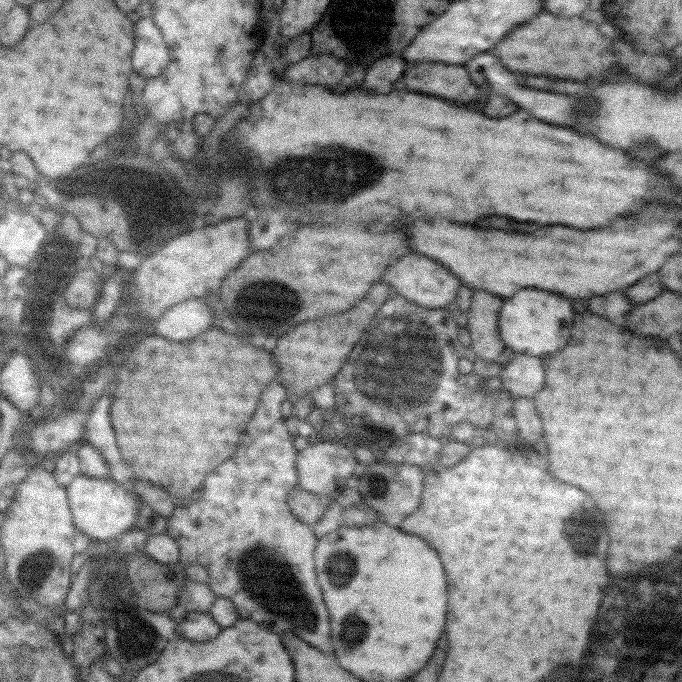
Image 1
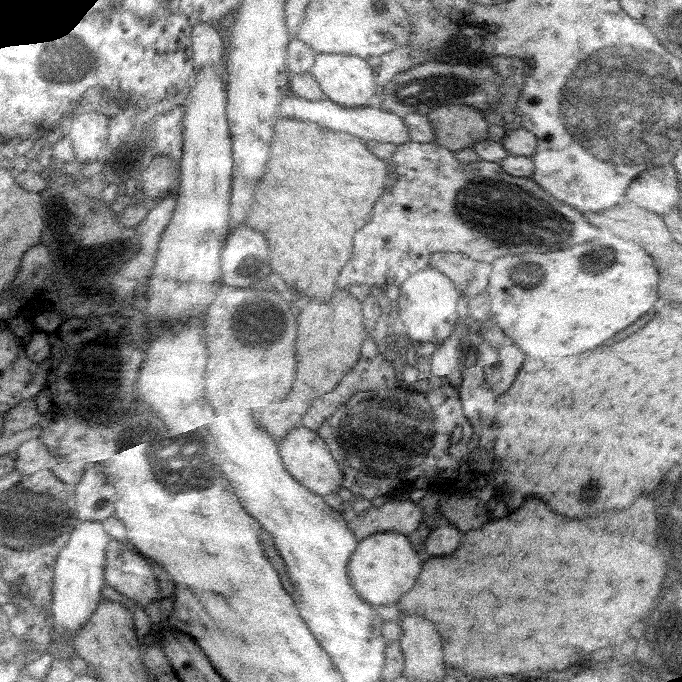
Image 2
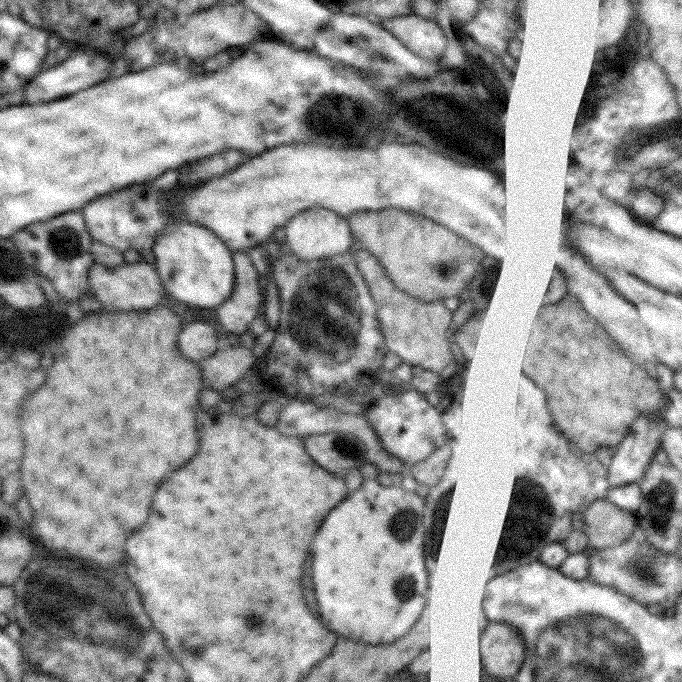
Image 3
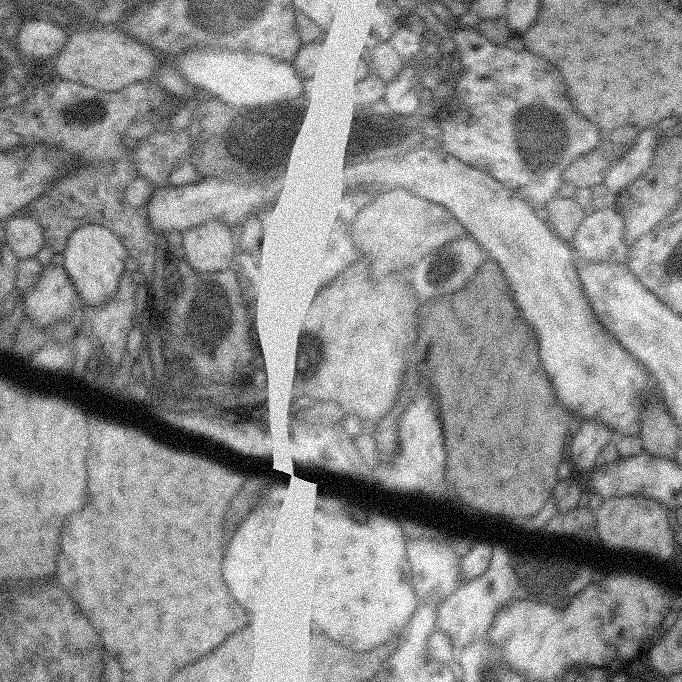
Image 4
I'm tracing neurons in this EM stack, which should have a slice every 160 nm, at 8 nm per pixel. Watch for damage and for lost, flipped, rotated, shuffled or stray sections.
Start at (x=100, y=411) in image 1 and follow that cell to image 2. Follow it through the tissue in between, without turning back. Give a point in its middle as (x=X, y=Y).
(x=384, y=126)

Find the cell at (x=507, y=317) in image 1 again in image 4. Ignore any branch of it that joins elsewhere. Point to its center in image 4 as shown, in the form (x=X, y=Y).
(x=97, y=254)

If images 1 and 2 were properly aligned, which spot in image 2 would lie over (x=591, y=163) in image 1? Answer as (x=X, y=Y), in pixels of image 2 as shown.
(x=248, y=658)

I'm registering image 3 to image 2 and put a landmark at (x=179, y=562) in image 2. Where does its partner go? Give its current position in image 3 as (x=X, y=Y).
(x=228, y=74)

